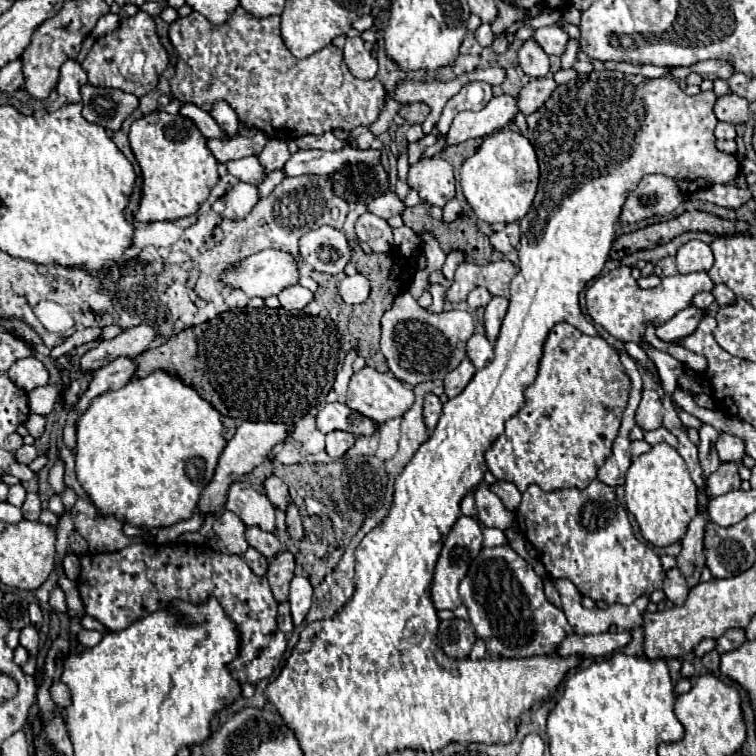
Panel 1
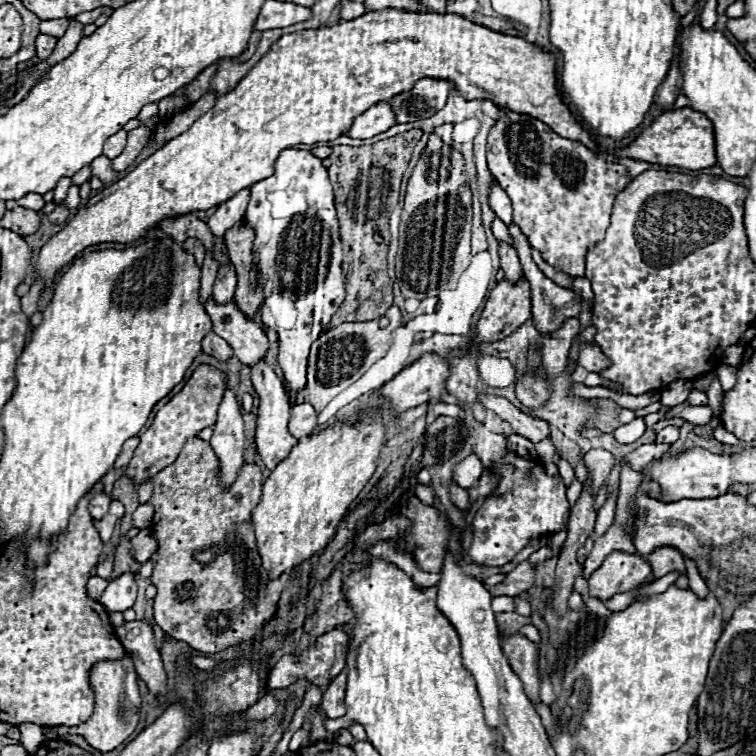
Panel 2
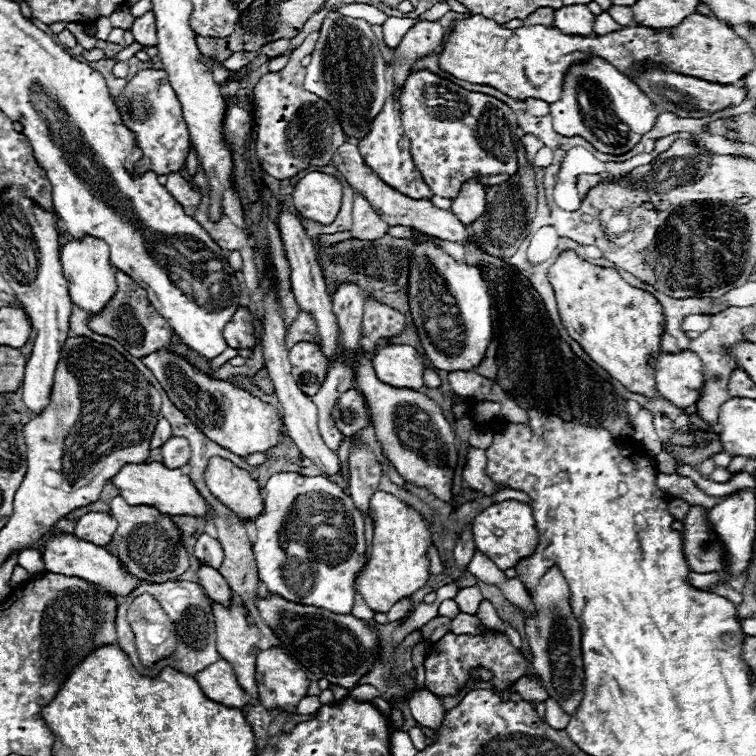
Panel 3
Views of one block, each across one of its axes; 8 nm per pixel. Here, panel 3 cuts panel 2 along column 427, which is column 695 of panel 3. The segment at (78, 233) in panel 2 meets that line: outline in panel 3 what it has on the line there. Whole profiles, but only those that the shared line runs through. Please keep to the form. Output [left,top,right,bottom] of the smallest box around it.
[440,14,754,104]

